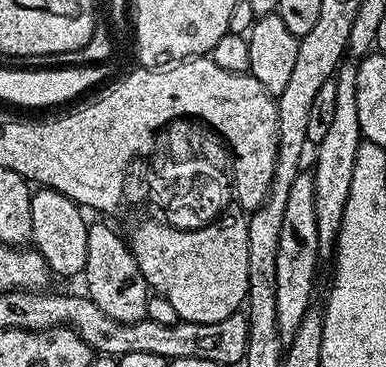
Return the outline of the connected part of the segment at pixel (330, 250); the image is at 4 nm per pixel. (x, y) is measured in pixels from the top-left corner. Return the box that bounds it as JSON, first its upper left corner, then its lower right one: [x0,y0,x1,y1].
[314,61,364,256]

